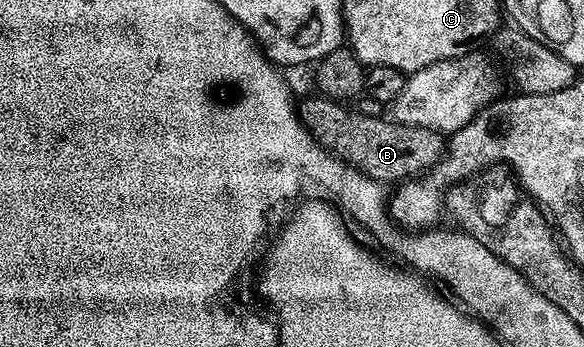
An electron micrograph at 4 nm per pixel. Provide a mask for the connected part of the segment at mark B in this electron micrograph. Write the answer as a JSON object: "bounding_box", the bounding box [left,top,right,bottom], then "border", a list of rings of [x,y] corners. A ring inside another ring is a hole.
{"bounding_box":[299,96,446,182],"border":[[[316,96],[299,101],[300,121],[322,148],[360,172],[365,172],[370,178],[381,182],[403,182],[419,177],[431,170],[445,151],[446,140],[439,132],[429,128],[406,128],[388,118],[383,120],[380,116],[351,112],[347,103]]]}

